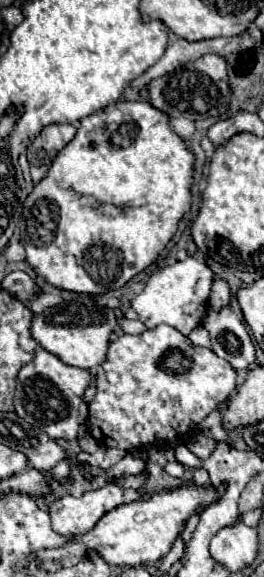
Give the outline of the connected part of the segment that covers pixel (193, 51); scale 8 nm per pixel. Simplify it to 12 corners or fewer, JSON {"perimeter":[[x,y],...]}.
{"perimeter":[[177,39],[129,89],[143,89],[177,67],[217,53],[225,39]]}

